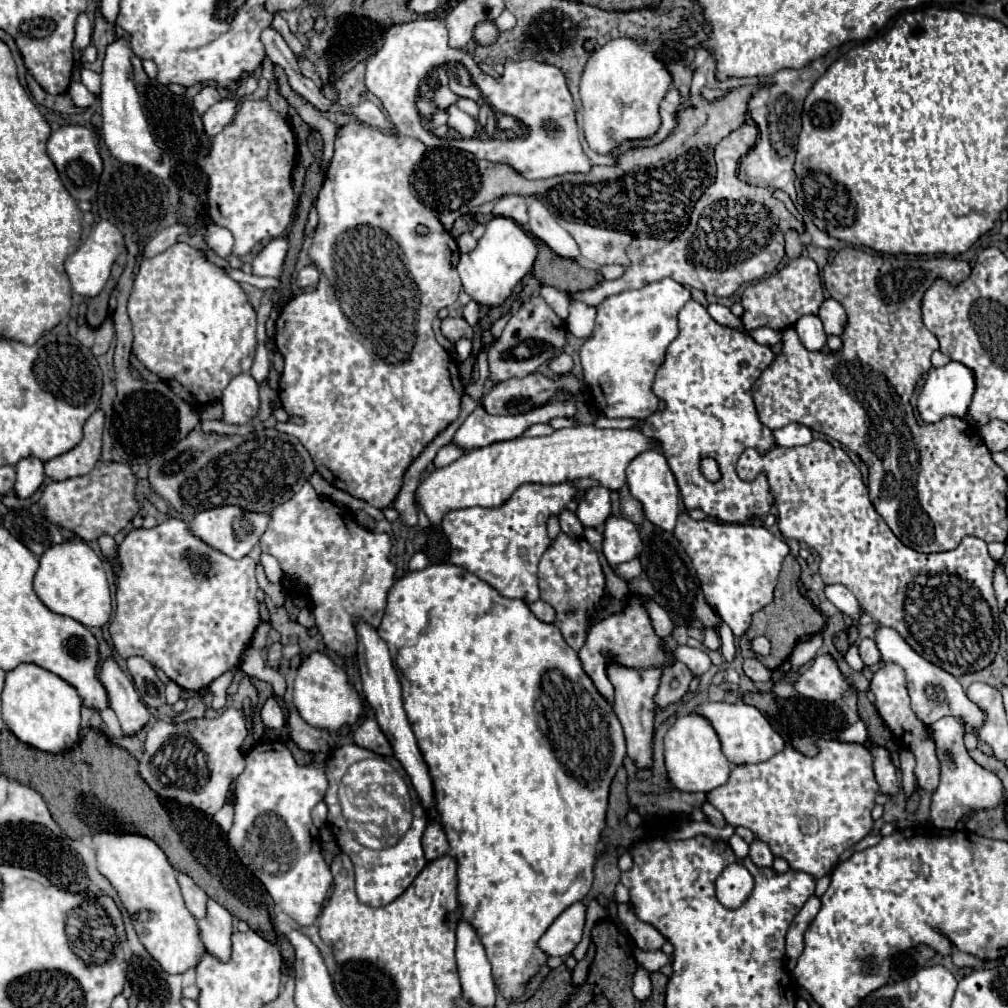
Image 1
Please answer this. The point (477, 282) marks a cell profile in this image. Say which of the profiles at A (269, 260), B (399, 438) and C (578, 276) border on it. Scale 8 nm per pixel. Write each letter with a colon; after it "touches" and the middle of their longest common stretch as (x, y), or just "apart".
A: apart
B: touches (456, 271)
C: touches (536, 255)

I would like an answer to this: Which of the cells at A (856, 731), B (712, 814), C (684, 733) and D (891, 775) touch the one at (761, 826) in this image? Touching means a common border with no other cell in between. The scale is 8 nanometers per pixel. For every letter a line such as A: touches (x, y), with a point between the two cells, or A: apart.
A: touches (850, 742)
B: touches (717, 810)
C: touches (722, 784)
D: touches (872, 767)

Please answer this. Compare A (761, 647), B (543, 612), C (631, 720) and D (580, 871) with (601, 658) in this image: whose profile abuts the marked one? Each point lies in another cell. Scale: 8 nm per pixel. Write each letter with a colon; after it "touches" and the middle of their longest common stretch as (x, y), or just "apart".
A: apart
B: apart
C: touches (633, 668)
D: touches (591, 679)

